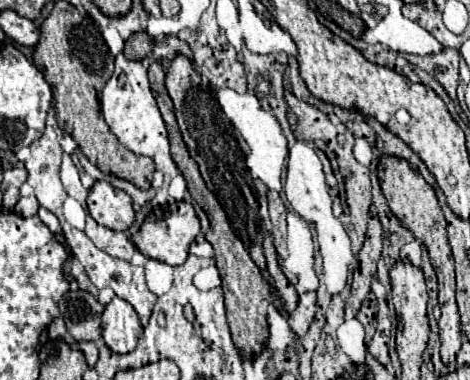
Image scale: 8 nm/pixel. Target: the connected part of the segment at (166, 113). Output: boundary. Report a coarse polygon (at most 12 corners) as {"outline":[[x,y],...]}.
{"outline":[[148,69],[172,159],[210,219],[206,239],[222,277],[240,359],[268,339],[270,285],[234,235],[182,141],[166,73]]}

